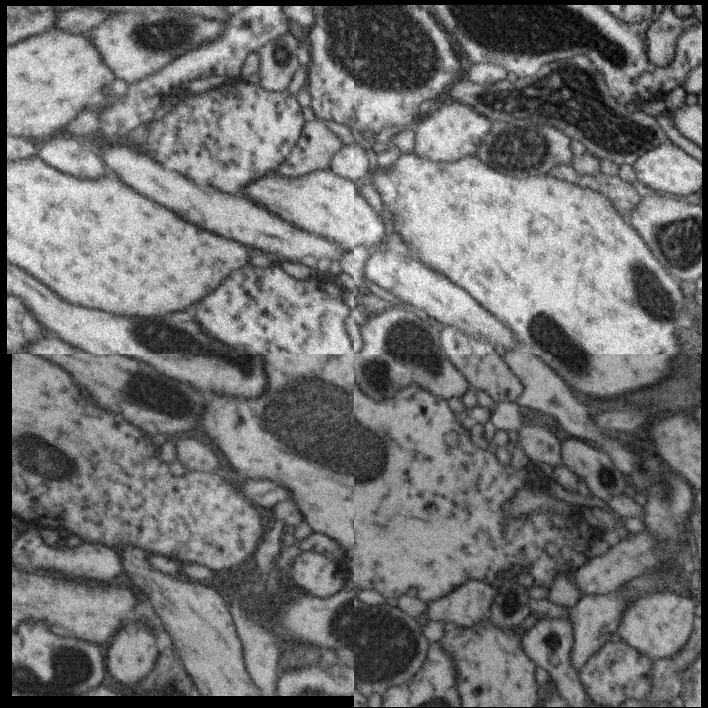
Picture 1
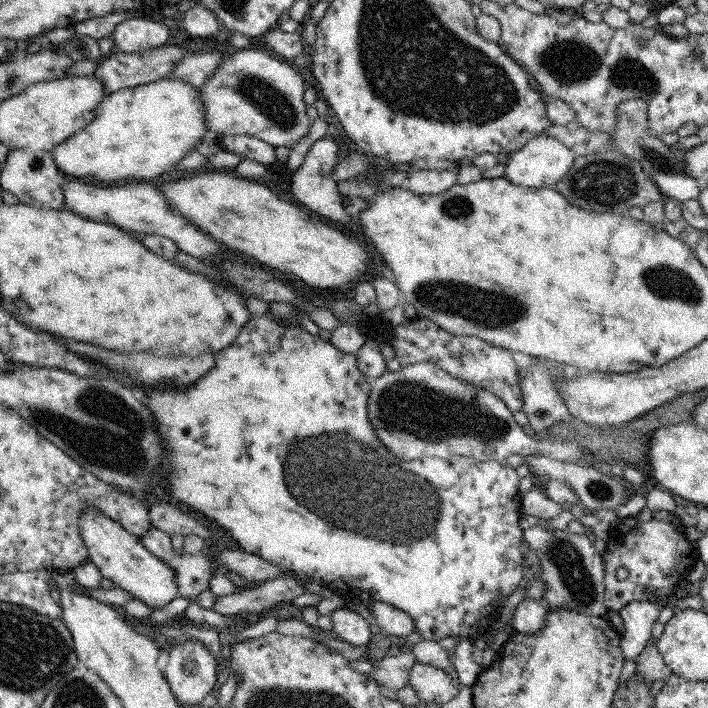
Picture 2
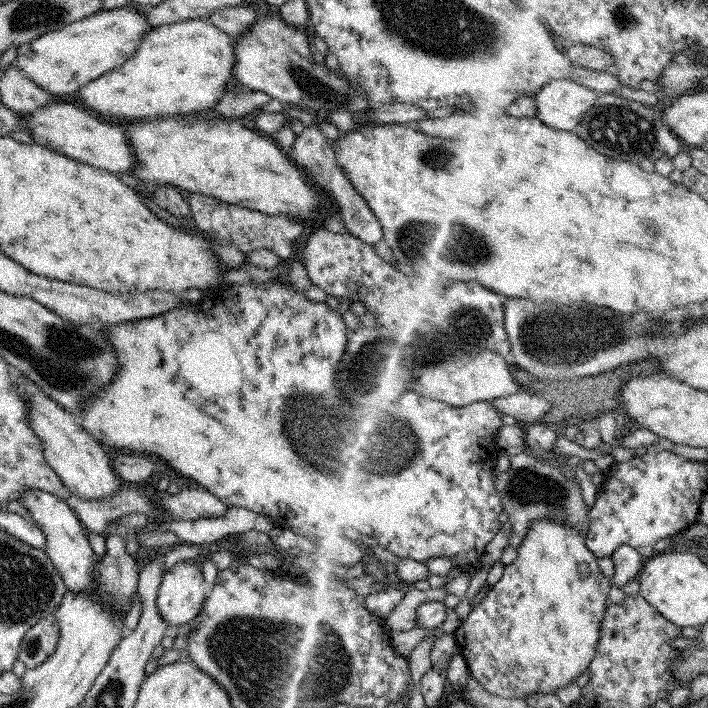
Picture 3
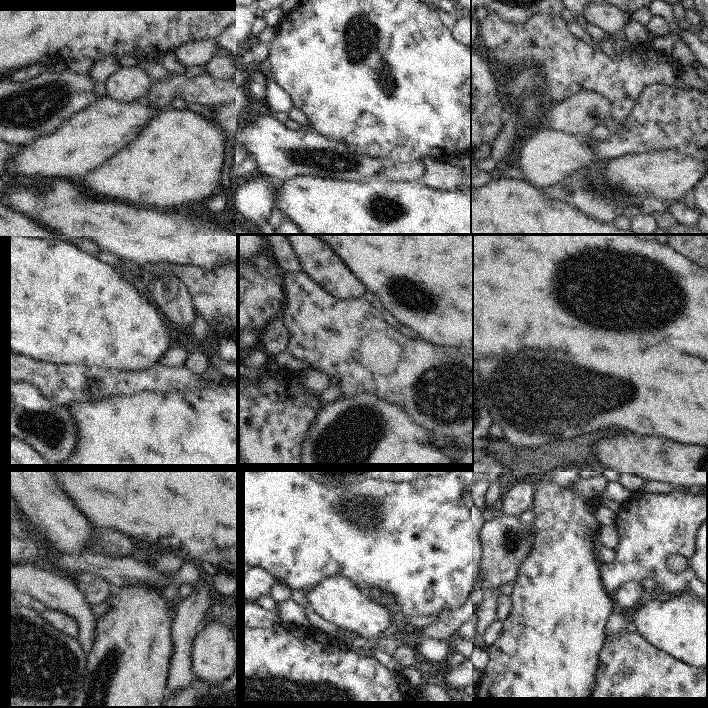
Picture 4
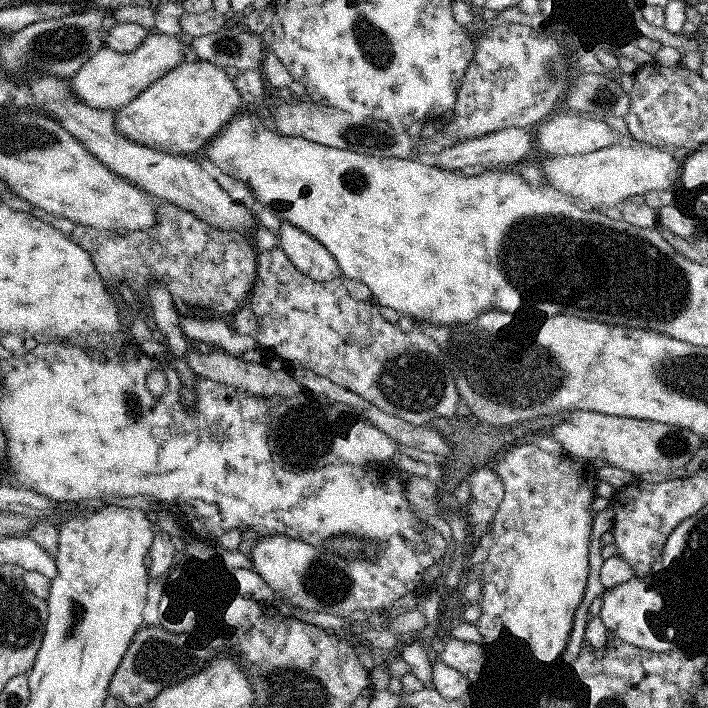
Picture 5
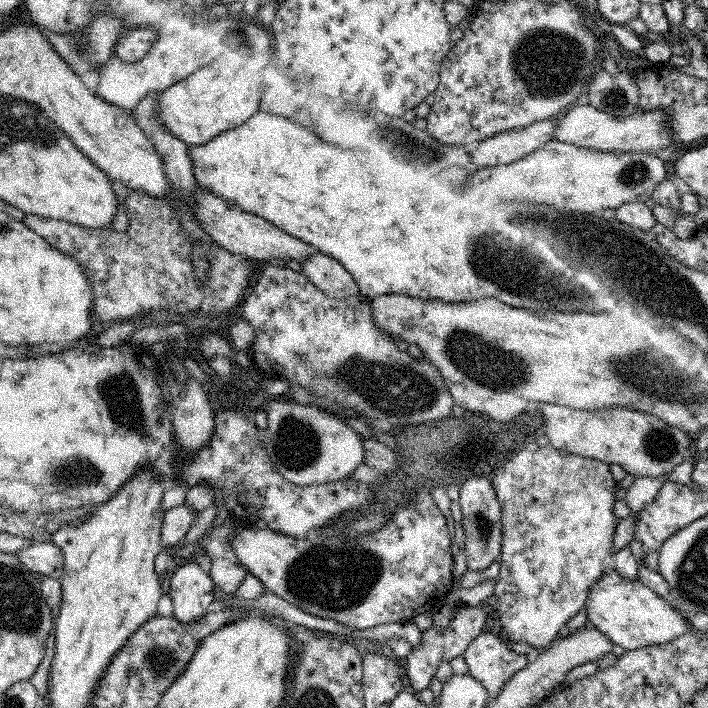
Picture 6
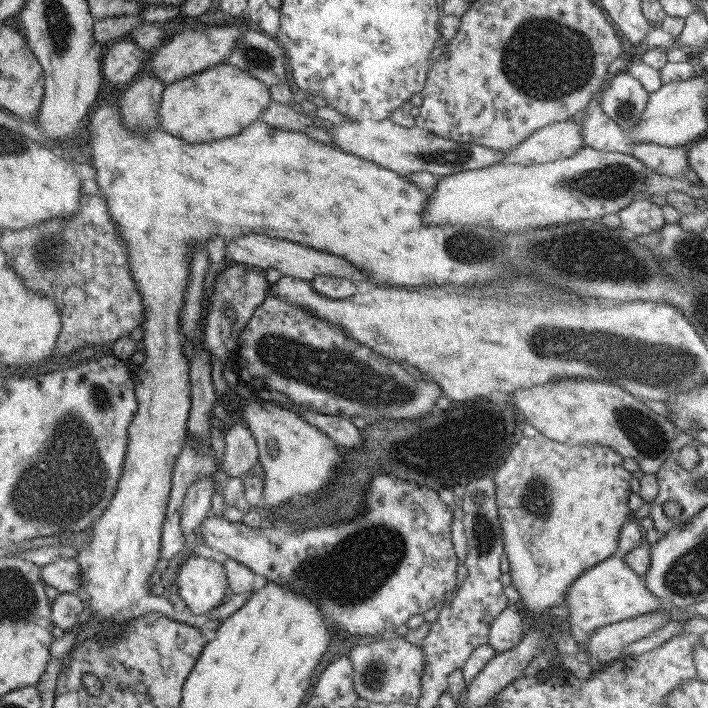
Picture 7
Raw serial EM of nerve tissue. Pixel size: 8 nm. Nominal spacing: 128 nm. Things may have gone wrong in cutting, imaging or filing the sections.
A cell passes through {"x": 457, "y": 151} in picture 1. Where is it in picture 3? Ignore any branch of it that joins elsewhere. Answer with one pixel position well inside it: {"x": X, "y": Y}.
{"x": 562, "y": 105}

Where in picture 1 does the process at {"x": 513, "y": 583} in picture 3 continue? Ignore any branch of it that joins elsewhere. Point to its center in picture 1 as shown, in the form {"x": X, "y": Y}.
{"x": 497, "y": 694}

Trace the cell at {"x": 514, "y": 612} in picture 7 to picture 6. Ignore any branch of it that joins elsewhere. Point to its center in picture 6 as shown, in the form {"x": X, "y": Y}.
{"x": 490, "y": 662}

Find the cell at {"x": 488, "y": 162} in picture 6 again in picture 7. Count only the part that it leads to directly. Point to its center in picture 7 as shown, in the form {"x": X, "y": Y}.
{"x": 558, "y": 141}

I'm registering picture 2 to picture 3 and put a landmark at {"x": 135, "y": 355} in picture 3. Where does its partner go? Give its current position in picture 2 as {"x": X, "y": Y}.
{"x": 140, "y": 412}

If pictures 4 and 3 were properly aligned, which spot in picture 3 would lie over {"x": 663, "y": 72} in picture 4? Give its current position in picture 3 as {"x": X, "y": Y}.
{"x": 698, "y": 21}

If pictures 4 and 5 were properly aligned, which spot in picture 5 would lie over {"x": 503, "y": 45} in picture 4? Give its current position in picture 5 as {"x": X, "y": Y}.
{"x": 500, "y": 27}

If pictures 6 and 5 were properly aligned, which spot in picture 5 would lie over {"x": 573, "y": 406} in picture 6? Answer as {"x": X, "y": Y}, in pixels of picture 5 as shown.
{"x": 567, "y": 402}

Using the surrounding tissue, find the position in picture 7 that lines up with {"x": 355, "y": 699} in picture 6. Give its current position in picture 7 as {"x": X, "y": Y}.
{"x": 364, "y": 700}

